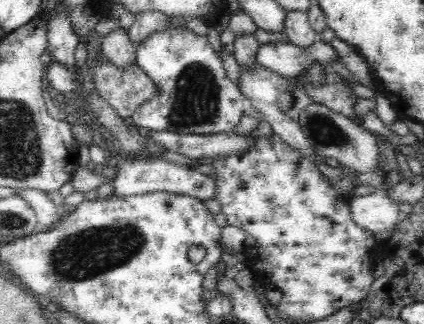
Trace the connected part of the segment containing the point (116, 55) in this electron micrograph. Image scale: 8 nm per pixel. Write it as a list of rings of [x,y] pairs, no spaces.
[[[120,28],[102,39],[103,56],[119,70],[127,70],[136,61],[136,46],[131,44],[127,32]]]

